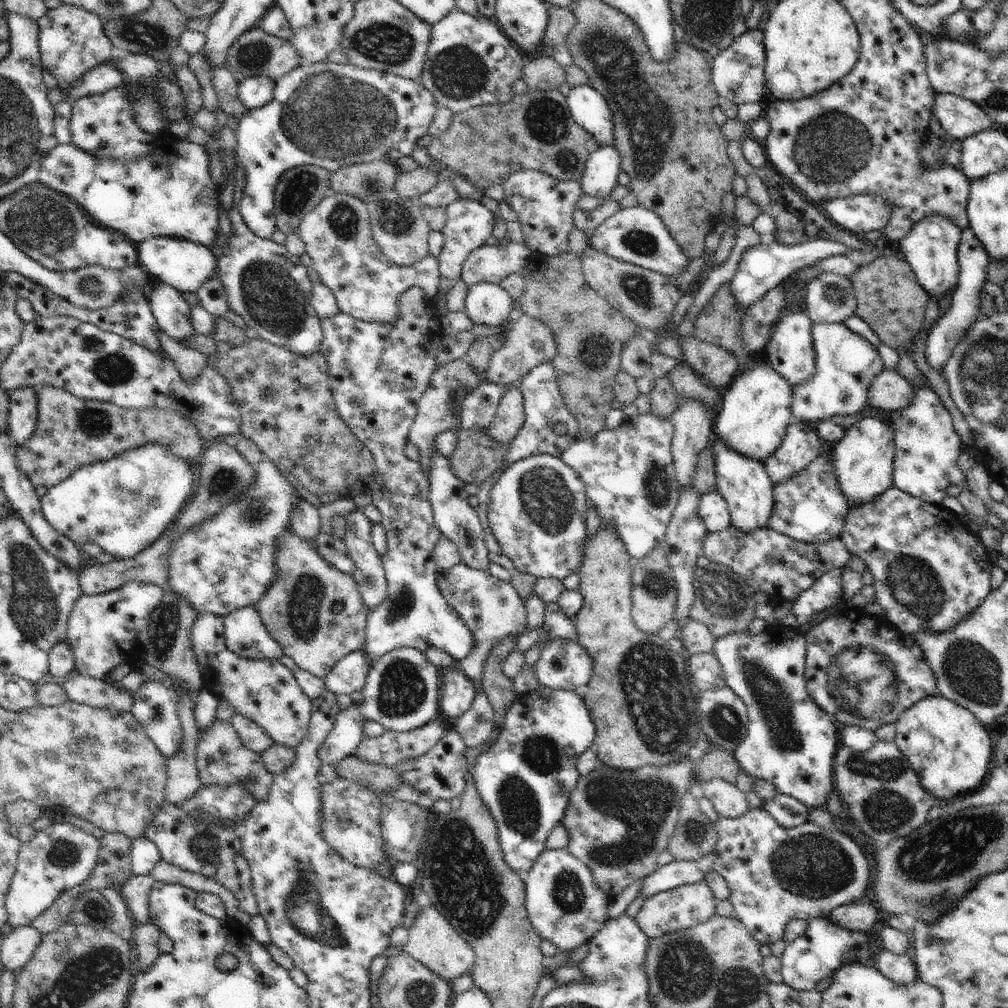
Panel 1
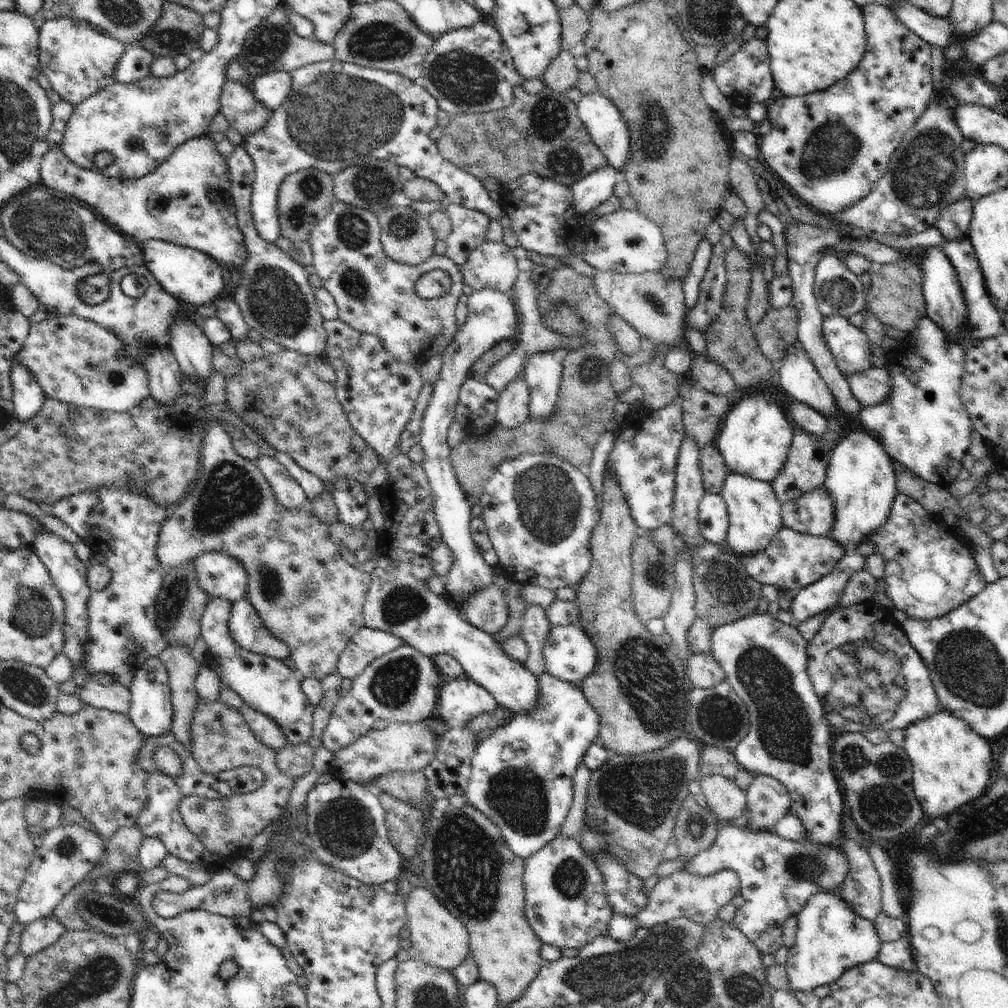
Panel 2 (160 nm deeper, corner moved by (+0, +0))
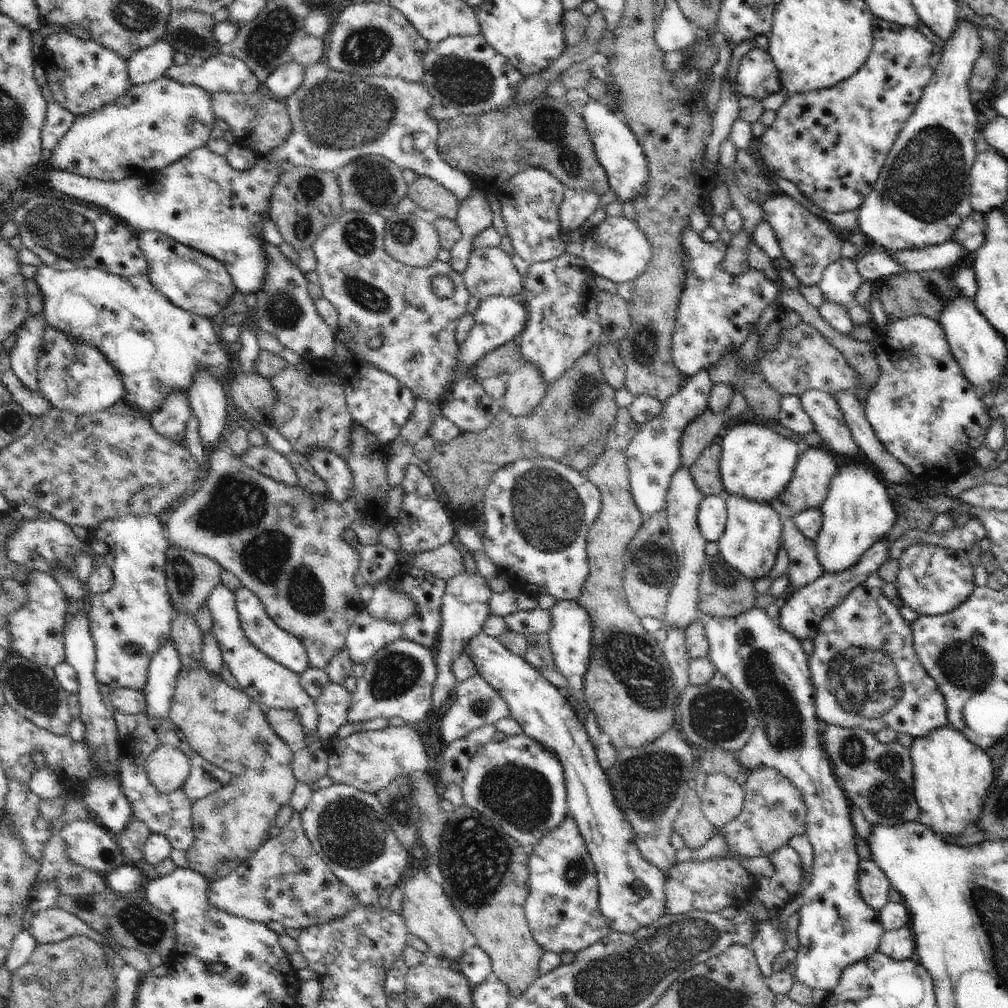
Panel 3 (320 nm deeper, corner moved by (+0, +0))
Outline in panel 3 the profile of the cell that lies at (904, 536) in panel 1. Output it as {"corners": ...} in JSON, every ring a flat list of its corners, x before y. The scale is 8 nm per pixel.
{"corners":[[915,544,899,556,899,573,894,583,898,586,901,600,919,615,943,615,956,610,977,587,973,581,974,557,964,551,955,551,938,545]]}

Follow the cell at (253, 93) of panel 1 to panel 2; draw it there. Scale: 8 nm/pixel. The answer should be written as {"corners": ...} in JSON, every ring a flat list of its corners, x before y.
{"corners":[[277,71,254,78,249,88,264,107,274,112,289,98,291,87,291,72]]}

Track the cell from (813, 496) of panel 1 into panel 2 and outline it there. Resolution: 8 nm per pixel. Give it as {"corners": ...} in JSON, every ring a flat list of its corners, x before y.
{"corners":[[826,484,796,500,781,504,781,518,783,527,792,528,798,534,828,536,836,520,836,508]]}

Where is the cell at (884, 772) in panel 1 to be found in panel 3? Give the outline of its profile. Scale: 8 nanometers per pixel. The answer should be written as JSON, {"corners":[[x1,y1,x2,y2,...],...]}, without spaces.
{"corners":[[823,725,821,743,828,753,833,773,847,798,862,810,871,826,895,825,918,819,919,806,913,789,911,750,894,741,882,744,865,728]]}

